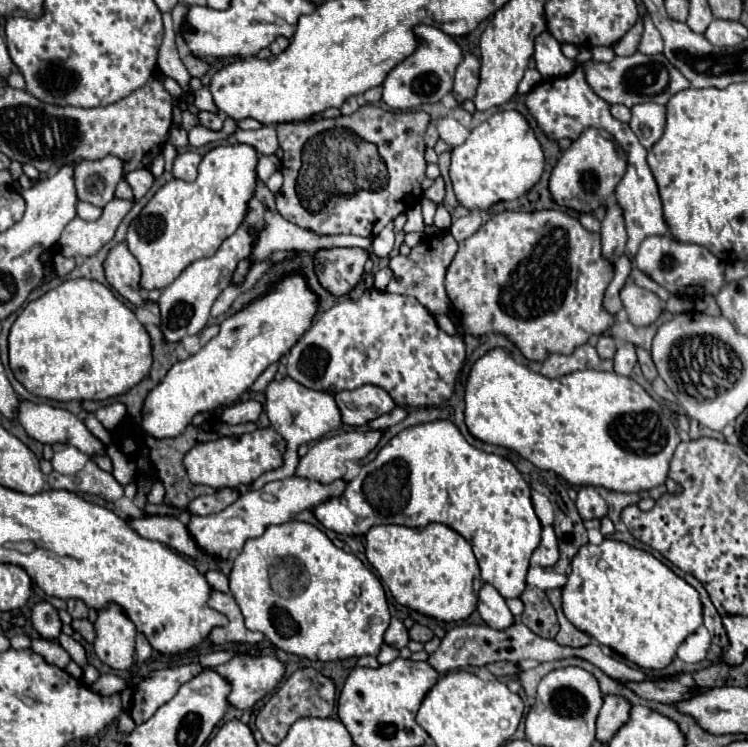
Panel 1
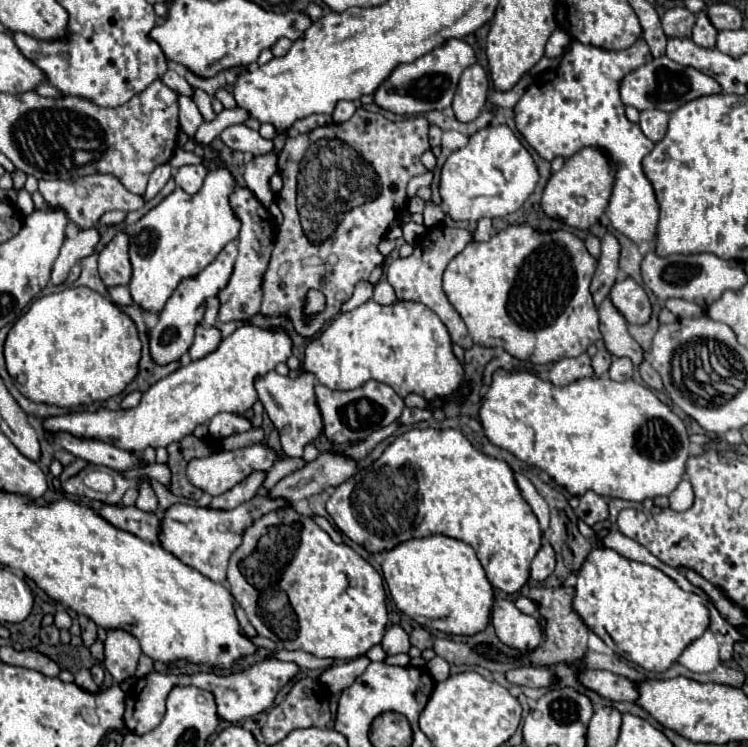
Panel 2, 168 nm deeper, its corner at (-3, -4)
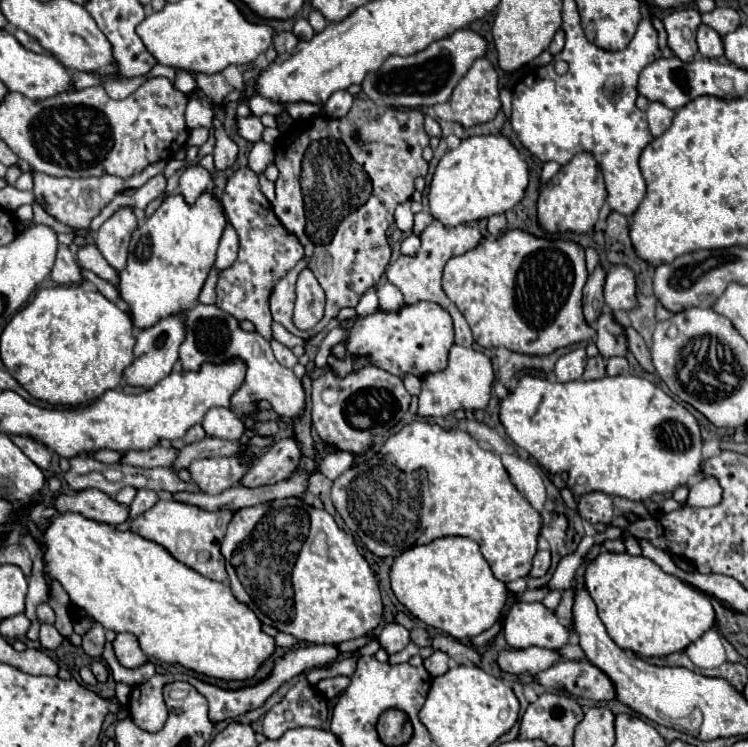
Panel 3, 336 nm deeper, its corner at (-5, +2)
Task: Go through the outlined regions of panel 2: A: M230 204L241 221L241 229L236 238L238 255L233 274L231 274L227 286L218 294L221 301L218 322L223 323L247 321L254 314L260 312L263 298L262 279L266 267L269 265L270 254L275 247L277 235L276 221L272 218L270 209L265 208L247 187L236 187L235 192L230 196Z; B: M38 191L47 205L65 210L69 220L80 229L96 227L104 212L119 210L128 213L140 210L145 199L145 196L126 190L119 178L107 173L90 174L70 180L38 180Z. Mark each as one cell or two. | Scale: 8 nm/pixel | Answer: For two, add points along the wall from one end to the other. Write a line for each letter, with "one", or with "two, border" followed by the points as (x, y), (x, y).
A: one
B: one

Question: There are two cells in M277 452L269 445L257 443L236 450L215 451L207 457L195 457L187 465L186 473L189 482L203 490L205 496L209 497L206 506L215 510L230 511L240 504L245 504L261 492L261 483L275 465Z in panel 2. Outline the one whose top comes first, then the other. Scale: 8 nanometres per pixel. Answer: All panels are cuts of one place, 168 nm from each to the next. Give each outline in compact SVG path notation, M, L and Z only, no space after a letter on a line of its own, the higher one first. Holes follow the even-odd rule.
M261 443L231 451L215 451L211 456L191 459L186 469L187 478L193 486L203 490L205 496L212 498L231 490L252 472L269 472L275 465L275 461L278 460L277 457L277 452L273 448Z
M252 472L250 476L236 484L231 490L224 494L209 498L206 506L215 510L230 511L240 504L245 504L248 500L253 499L255 495L261 492L261 483L265 479L266 473Z

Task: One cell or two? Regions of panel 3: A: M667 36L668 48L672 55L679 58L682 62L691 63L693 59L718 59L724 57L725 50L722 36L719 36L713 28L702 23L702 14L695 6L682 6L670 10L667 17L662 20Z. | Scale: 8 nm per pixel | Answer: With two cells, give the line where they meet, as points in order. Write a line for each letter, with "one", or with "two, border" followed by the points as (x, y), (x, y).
A: two, border (702, 23), (695, 32), (695, 41), (699, 55)

